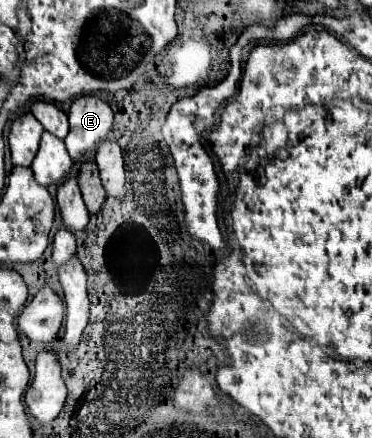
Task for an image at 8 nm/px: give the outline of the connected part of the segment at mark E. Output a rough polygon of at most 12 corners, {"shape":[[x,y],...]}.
{"shape":[[99,97],[73,101],[67,151],[83,163],[109,139],[113,111]]}

